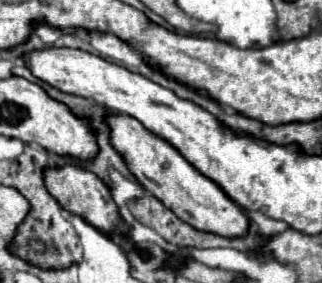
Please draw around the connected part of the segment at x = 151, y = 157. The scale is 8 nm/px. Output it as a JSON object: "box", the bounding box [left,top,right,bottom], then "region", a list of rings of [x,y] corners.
{"box":[108,114,250,238],"region":[[[112,114],[108,116],[108,124],[112,130],[110,142],[124,156],[130,172],[180,220],[188,222],[196,230],[212,232],[224,238],[240,238],[248,234],[250,218],[244,214],[244,210],[234,200],[230,200],[216,182],[200,174],[174,146],[152,132],[146,132],[146,128],[142,128],[142,124],[130,116]]]}

